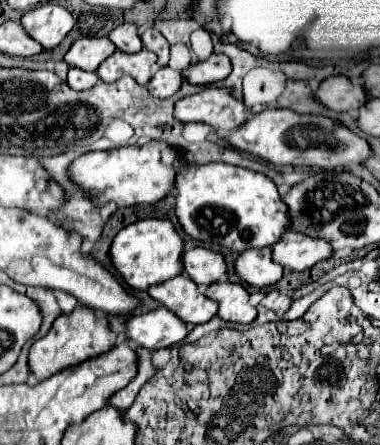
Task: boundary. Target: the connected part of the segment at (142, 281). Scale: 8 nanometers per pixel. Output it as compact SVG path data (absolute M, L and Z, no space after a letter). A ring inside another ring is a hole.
M145 219L133 225L127 225L115 235L109 247L109 259L113 267L123 277L123 281L137 291L145 291L151 285L157 285L181 275L183 273L181 253L183 253L183 241L169 219Z

